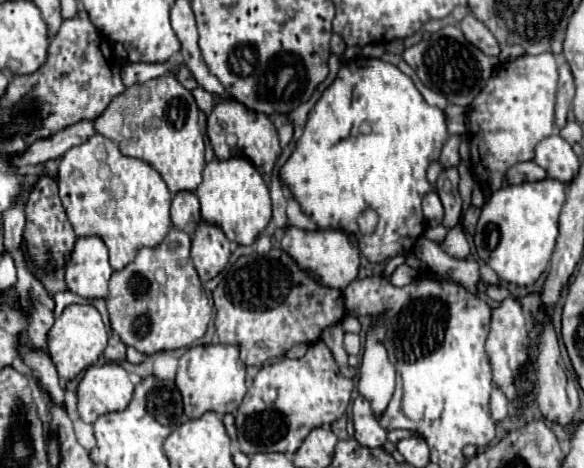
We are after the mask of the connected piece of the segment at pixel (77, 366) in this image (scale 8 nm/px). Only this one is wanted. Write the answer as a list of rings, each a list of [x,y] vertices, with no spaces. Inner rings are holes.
[[[68,305],[48,333],[48,355],[56,365],[60,379],[64,381],[72,381],[82,371],[92,367],[104,353],[106,345],[108,345],[108,331],[100,319],[100,313],[92,305]]]

